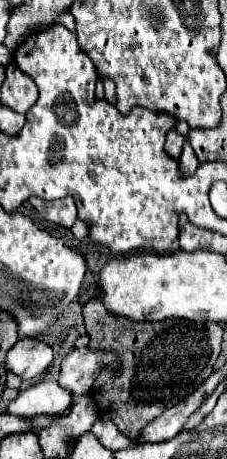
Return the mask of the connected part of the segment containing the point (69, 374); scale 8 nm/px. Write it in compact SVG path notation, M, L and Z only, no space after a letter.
M89 347L73 349L63 357L59 385L75 397L87 395L95 377L107 363L111 367L119 367L119 359L115 359L115 355L103 355L103 351L91 351Z

